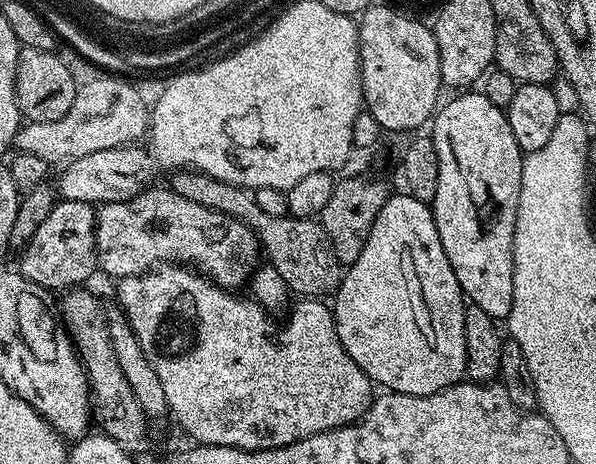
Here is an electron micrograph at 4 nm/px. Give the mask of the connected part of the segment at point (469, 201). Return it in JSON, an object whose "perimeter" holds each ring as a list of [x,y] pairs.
{"perimeter":[[[476,89],[453,95],[456,96],[437,110],[430,123],[430,138],[434,141],[434,149],[438,149],[438,193],[434,193],[430,204],[434,225],[465,300],[490,313],[492,319],[504,321],[514,305],[512,250],[525,152],[521,151],[518,141],[514,141],[505,108],[494,105],[490,97]]]}

